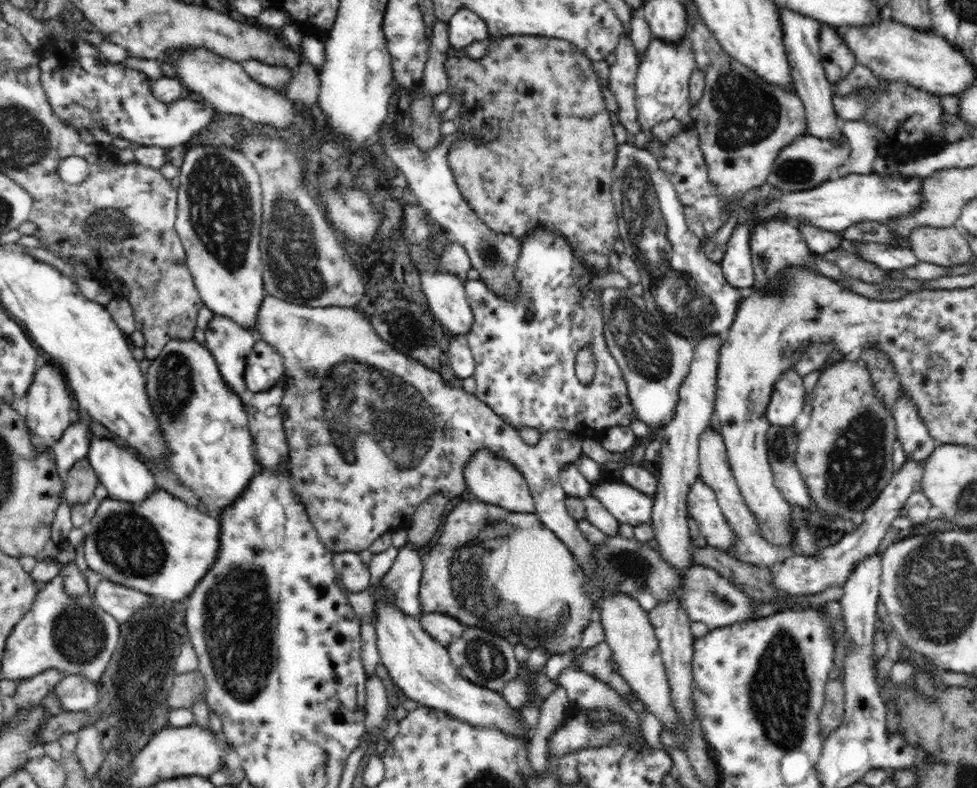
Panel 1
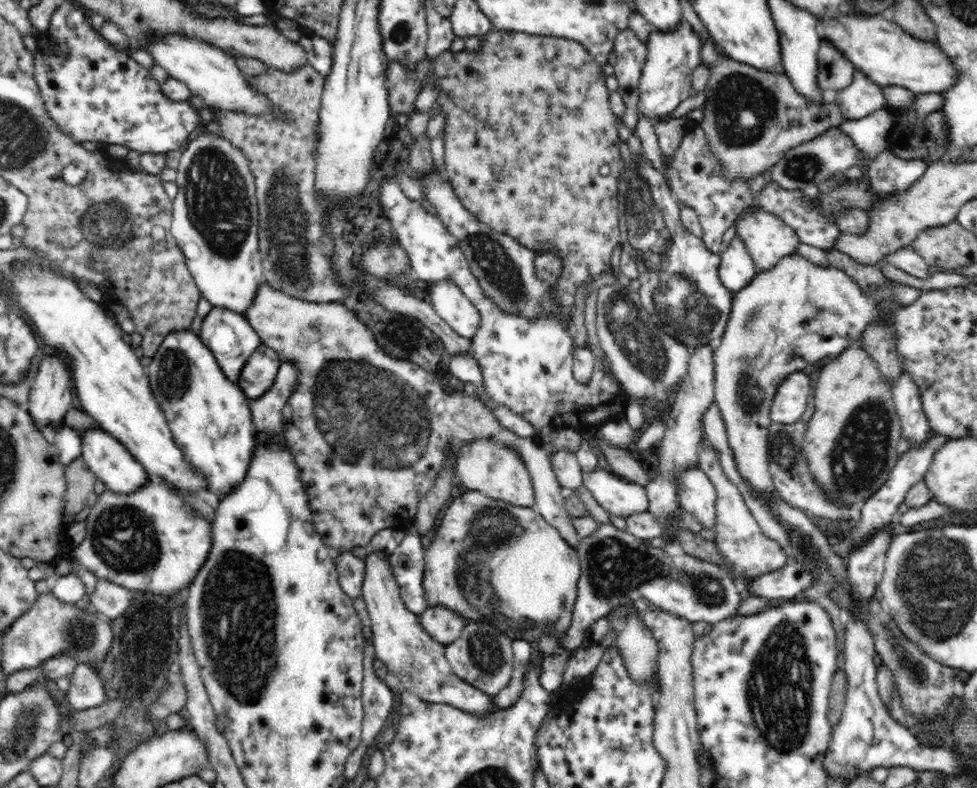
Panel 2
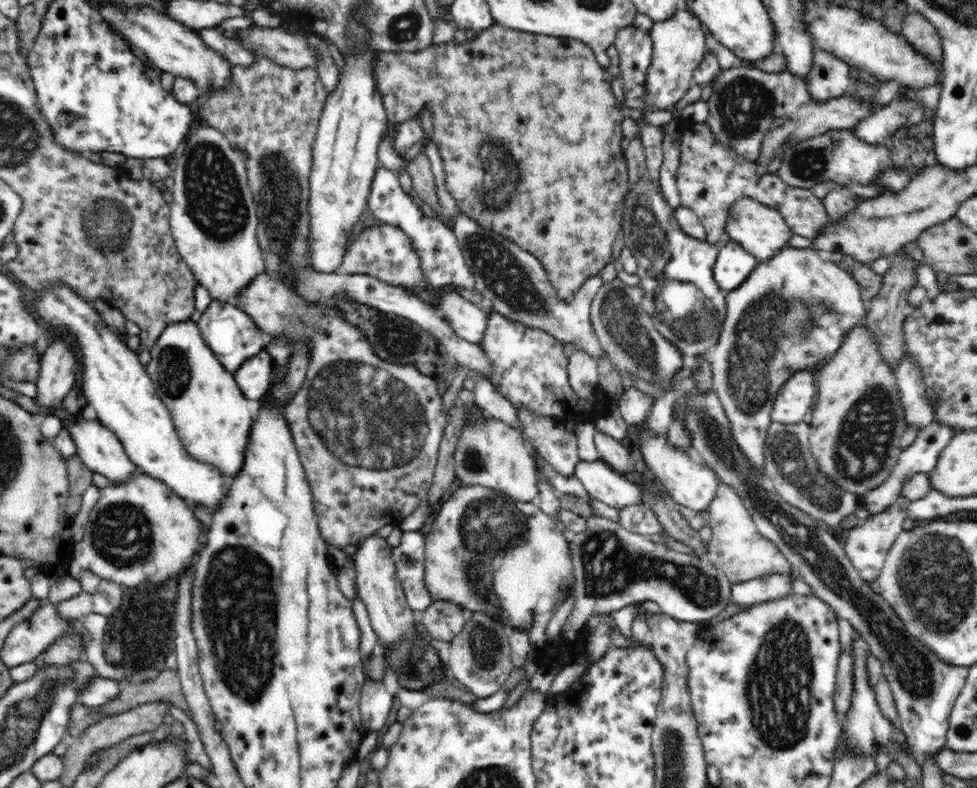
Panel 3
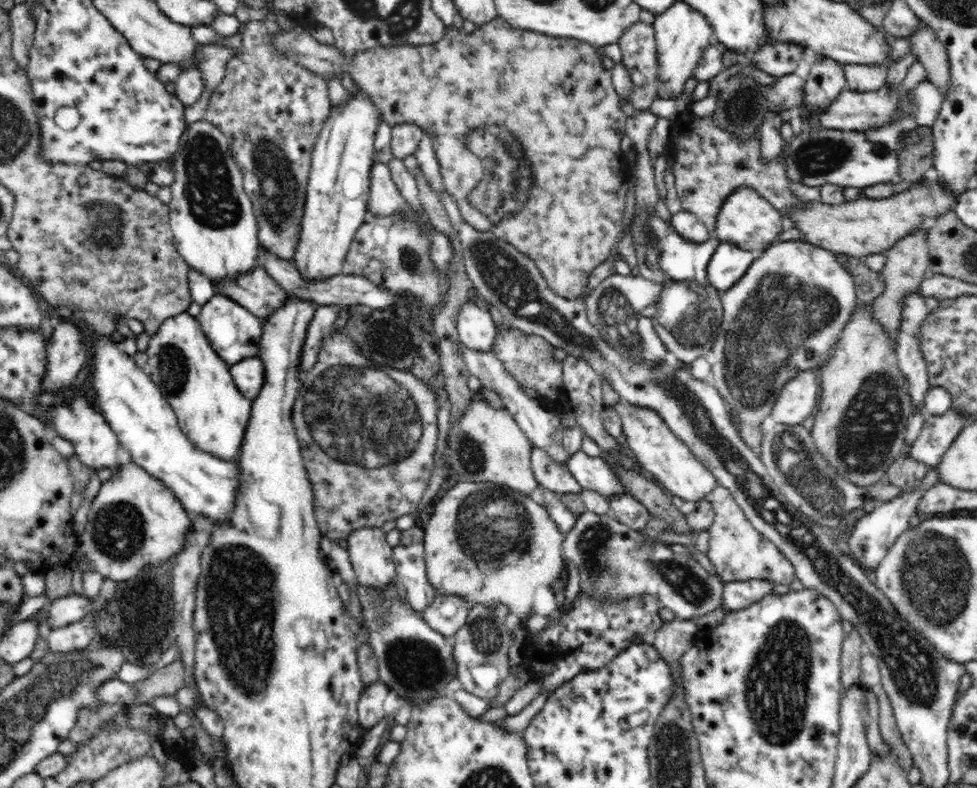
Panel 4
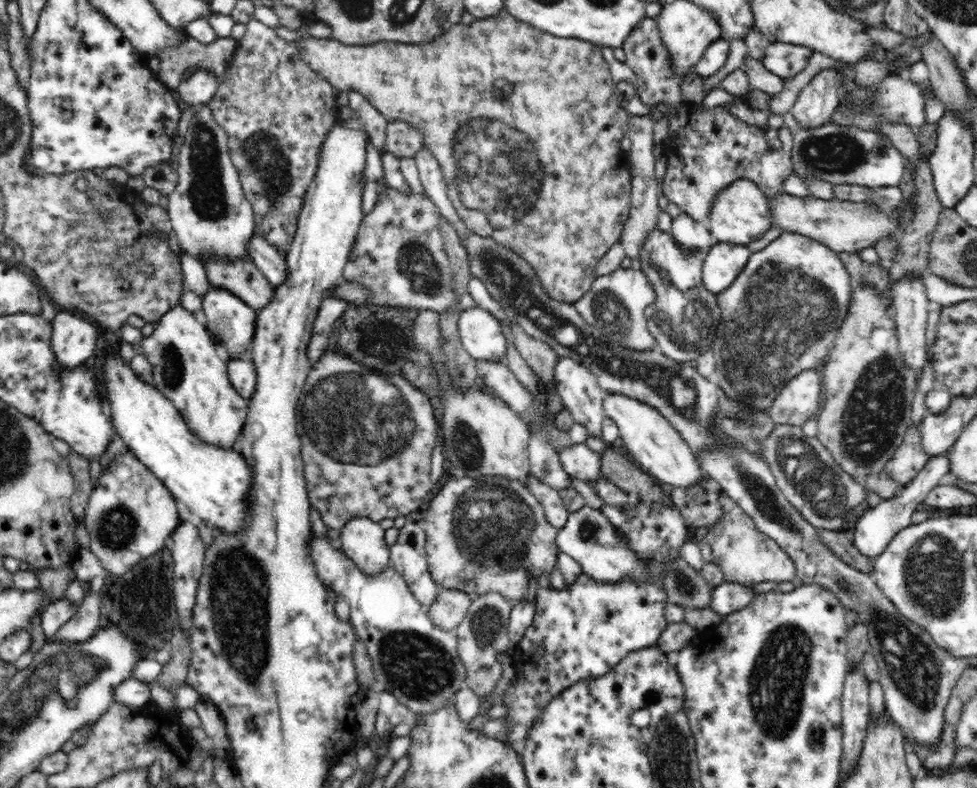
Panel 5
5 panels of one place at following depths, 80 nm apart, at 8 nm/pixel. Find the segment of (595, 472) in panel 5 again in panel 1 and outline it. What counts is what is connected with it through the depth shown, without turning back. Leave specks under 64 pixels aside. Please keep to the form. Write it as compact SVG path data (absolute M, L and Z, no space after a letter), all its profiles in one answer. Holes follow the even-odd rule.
M605 477L591 490L592 496L607 508L619 525L638 527L652 522L653 500L636 488Z

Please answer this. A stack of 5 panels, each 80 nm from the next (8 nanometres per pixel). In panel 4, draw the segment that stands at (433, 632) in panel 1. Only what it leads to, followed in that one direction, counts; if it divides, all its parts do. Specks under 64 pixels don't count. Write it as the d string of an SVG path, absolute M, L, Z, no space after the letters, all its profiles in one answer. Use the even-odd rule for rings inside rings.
M438 594L421 614L432 630L450 638L466 624L471 608L472 605L460 597Z

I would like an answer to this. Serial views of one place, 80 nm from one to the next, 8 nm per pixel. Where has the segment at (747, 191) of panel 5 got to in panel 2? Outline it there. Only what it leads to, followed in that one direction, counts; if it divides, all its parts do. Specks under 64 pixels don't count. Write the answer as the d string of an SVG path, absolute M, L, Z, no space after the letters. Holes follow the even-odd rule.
M764 209L752 214L740 212L733 224L737 223L736 235L744 241L745 248L753 258L757 272L764 272L768 268L774 268L780 260L786 256L798 255L798 248L801 246L796 231L792 230L779 216Z

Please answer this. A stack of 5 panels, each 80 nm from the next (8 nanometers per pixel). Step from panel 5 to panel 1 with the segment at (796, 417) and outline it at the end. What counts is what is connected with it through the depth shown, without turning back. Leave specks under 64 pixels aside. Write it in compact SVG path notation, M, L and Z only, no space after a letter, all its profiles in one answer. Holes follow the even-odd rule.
M793 369L781 372L771 392L765 417L771 425L790 426L802 412L805 404L802 376Z

